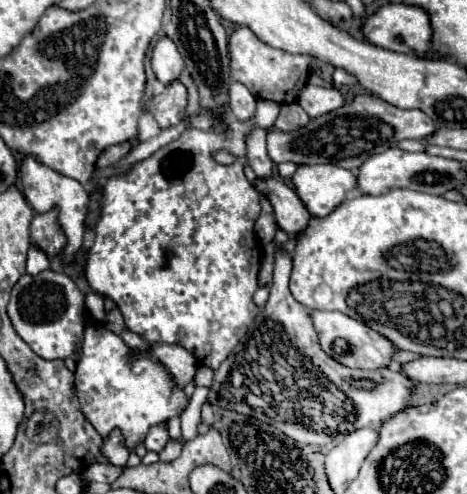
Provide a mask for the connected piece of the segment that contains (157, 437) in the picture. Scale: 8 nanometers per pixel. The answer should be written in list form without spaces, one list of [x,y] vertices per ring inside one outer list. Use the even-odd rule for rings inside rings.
[[[154,425],[146,433],[146,437],[144,437],[144,447],[148,451],[156,451],[158,453],[166,445],[166,441],[168,441],[168,429],[166,429],[166,425]]]

